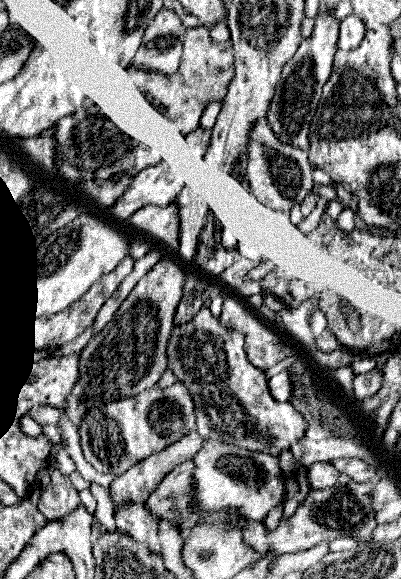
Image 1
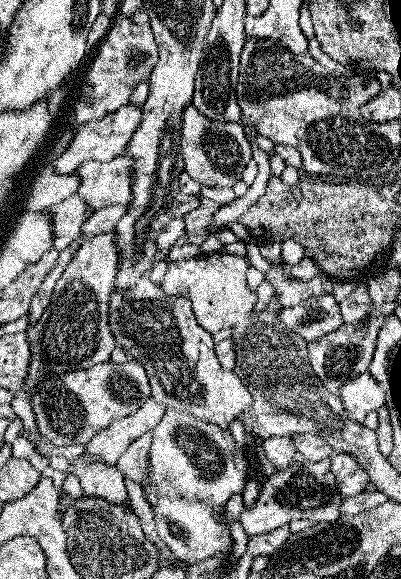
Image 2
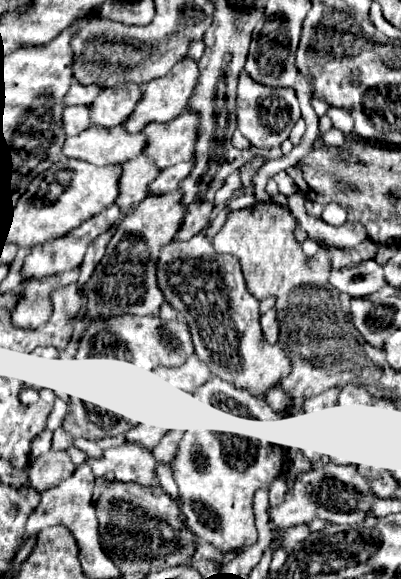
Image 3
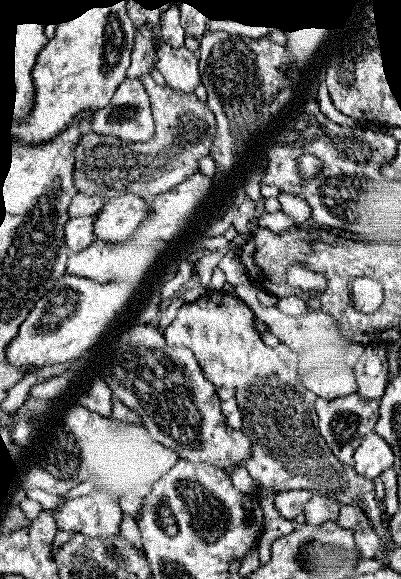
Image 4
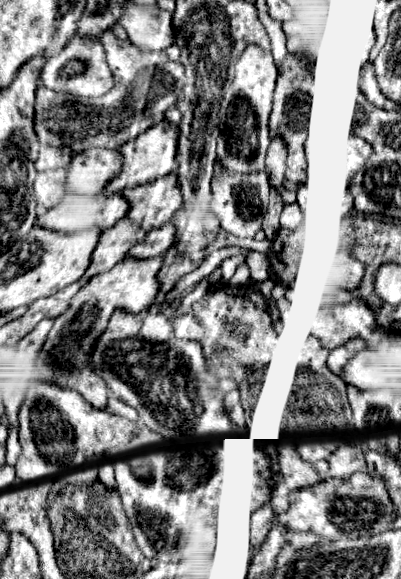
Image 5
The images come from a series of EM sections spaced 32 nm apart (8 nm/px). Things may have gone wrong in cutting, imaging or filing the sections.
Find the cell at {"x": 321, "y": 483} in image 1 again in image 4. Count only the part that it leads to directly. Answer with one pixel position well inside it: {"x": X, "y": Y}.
{"x": 289, "y": 504}

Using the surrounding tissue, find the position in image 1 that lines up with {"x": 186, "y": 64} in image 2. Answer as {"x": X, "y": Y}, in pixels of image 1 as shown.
{"x": 263, "y": 86}

